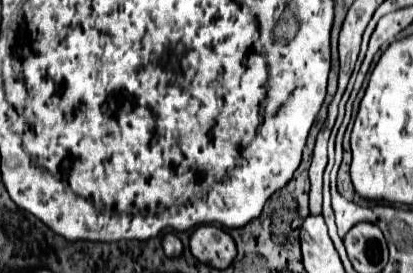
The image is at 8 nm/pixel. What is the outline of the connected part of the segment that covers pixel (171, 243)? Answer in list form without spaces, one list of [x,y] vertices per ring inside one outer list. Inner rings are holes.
[[[164,233],[162,249],[164,249],[164,253],[168,253],[168,257],[178,257],[182,253],[182,241],[174,233]]]

